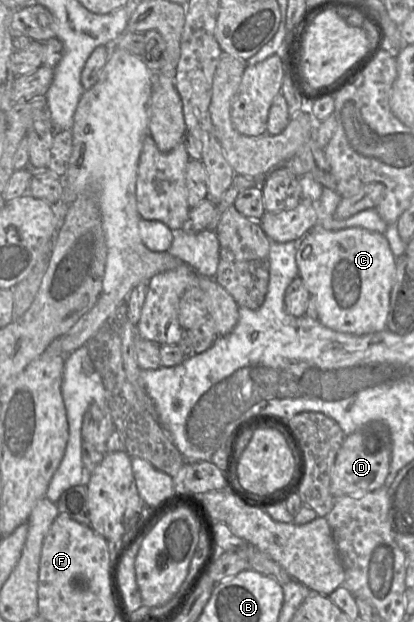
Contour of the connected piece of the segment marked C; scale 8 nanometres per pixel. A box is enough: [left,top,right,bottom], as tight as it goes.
[296,227,396,335]

